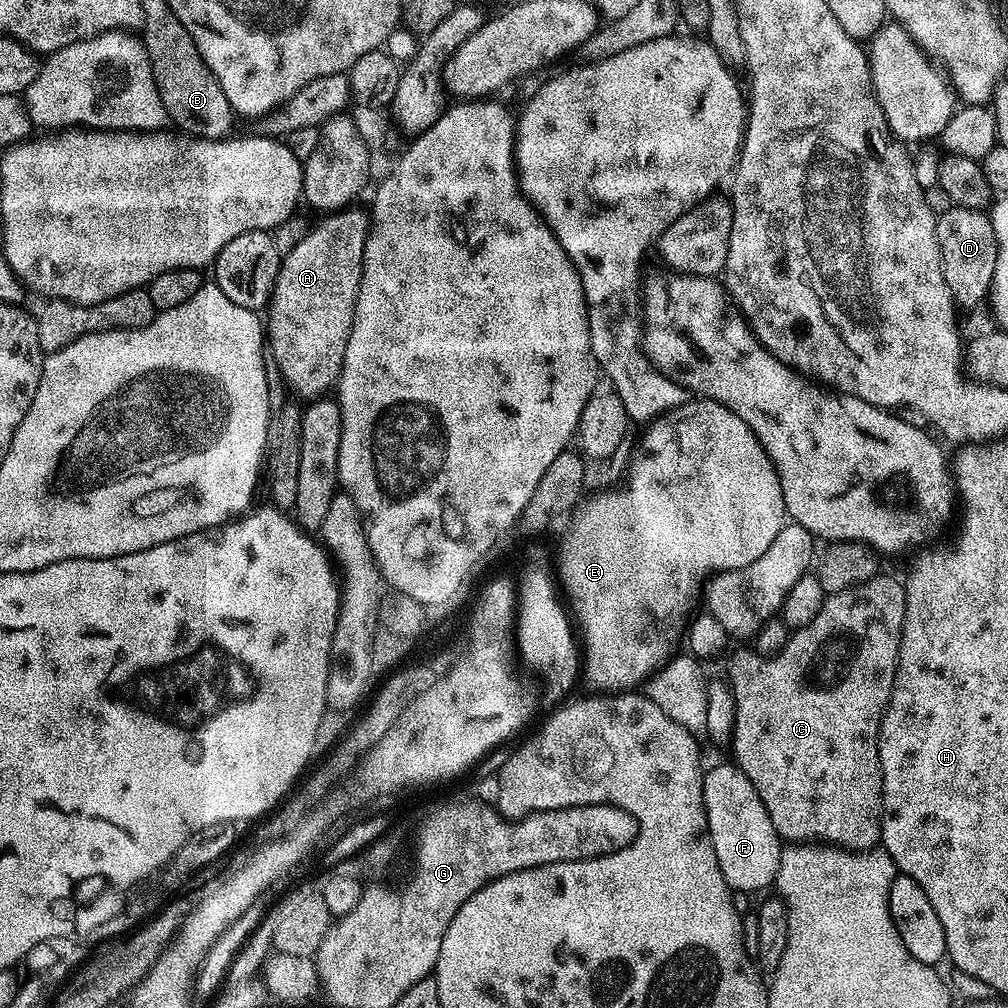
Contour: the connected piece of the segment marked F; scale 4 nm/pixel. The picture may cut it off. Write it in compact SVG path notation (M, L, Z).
M727 763L704 772L704 813L708 819L708 833L729 888L757 894L763 888L771 889L775 885L782 841L750 778L746 778L735 763Z

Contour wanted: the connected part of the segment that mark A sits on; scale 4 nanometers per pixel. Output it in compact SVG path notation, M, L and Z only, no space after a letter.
M349 206L325 215L317 228L310 229L289 252L283 253L278 278L272 287L272 298L266 308L267 347L274 354L285 385L307 398L323 397L327 393L324 391L339 381L346 358L346 342L350 342L370 229L369 213L356 207Z

